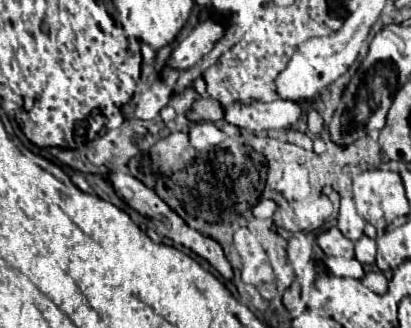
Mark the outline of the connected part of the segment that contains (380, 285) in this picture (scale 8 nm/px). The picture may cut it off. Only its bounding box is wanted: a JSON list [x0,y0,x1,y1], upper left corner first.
[363,272,387,294]

